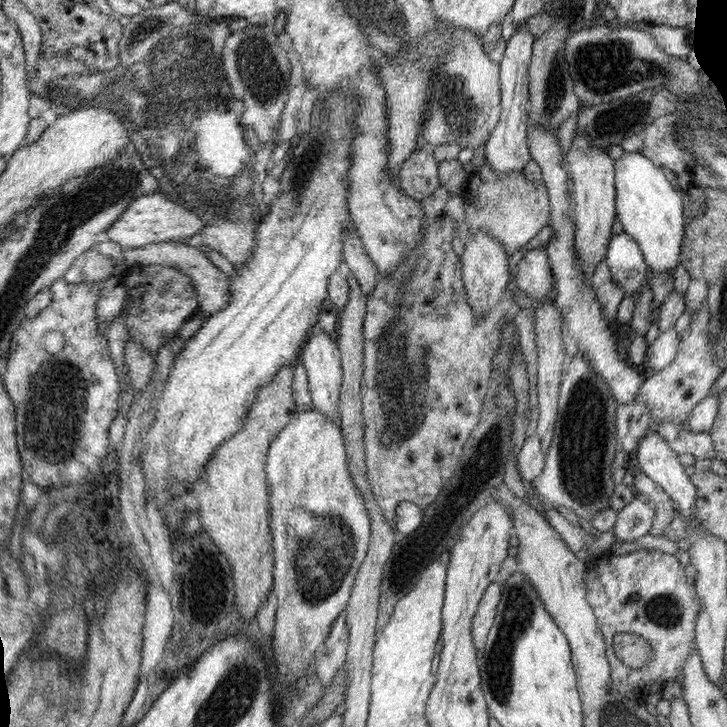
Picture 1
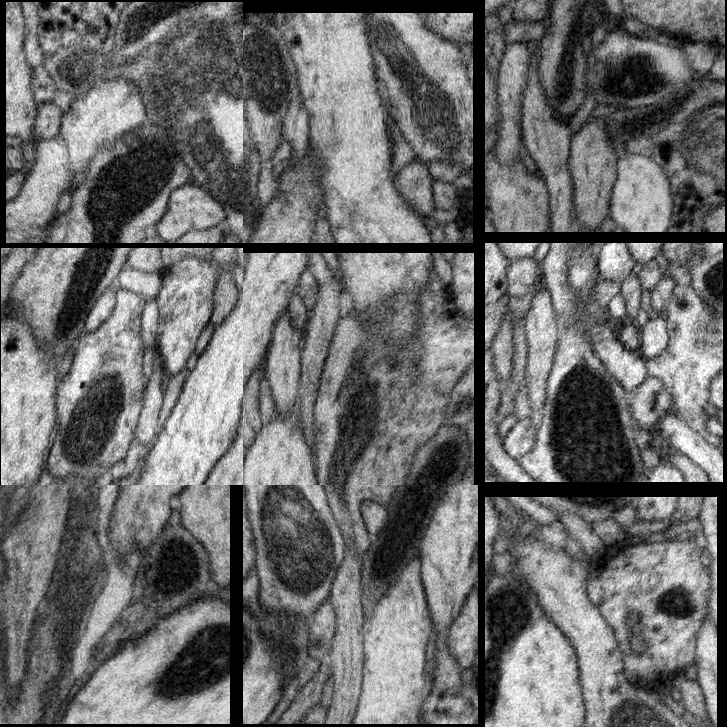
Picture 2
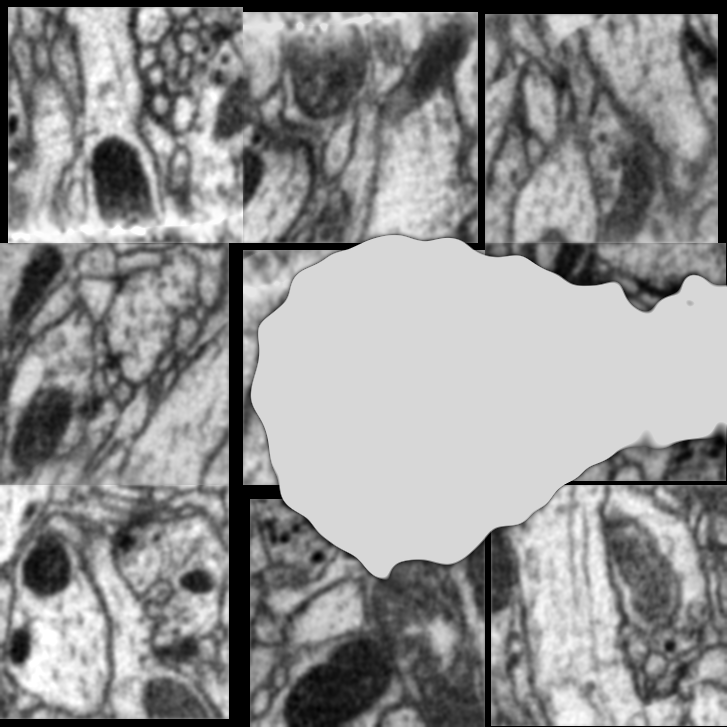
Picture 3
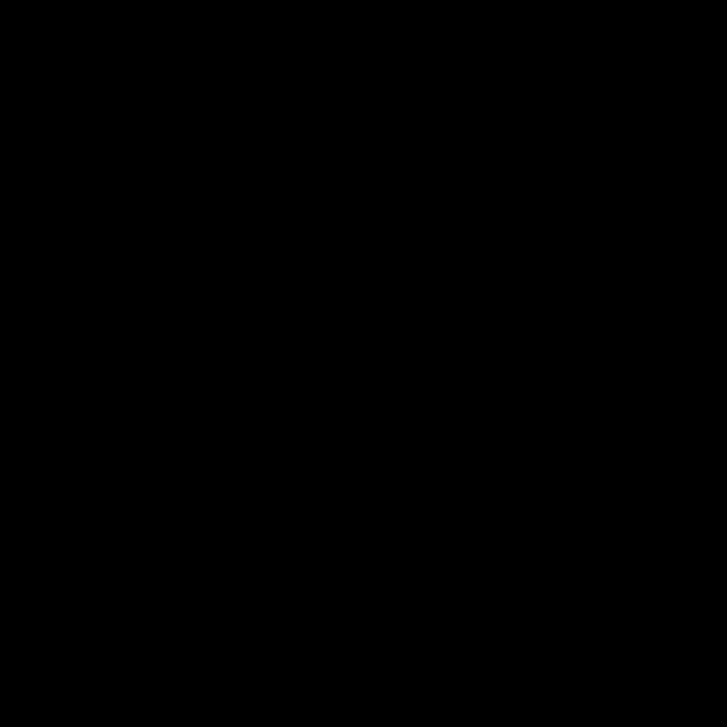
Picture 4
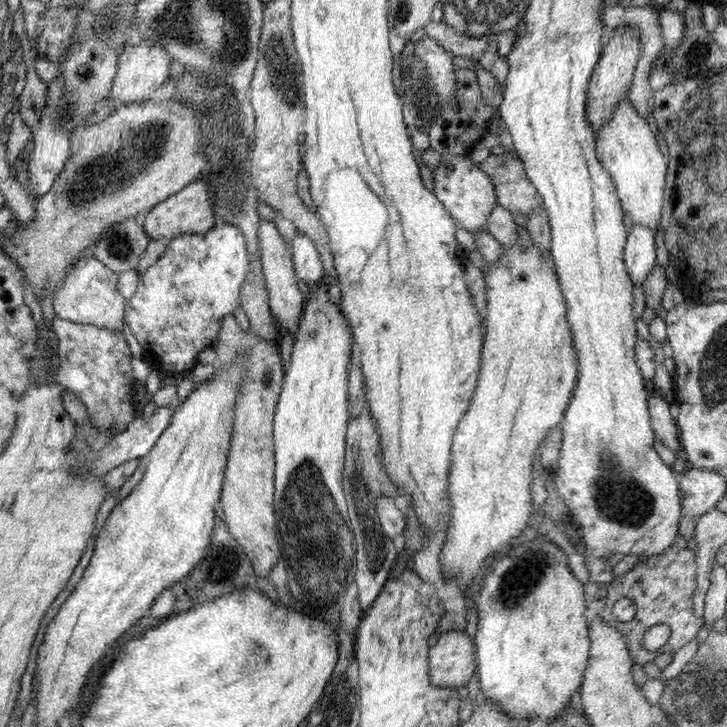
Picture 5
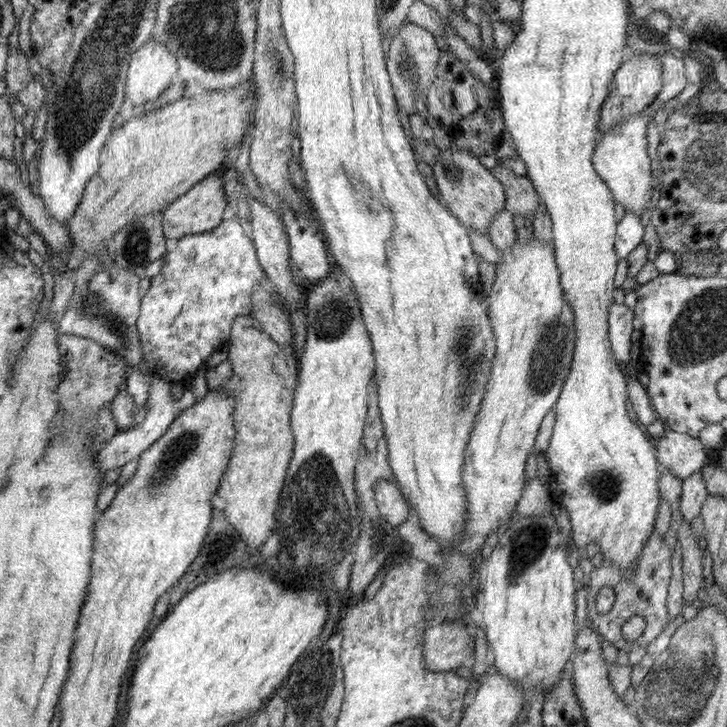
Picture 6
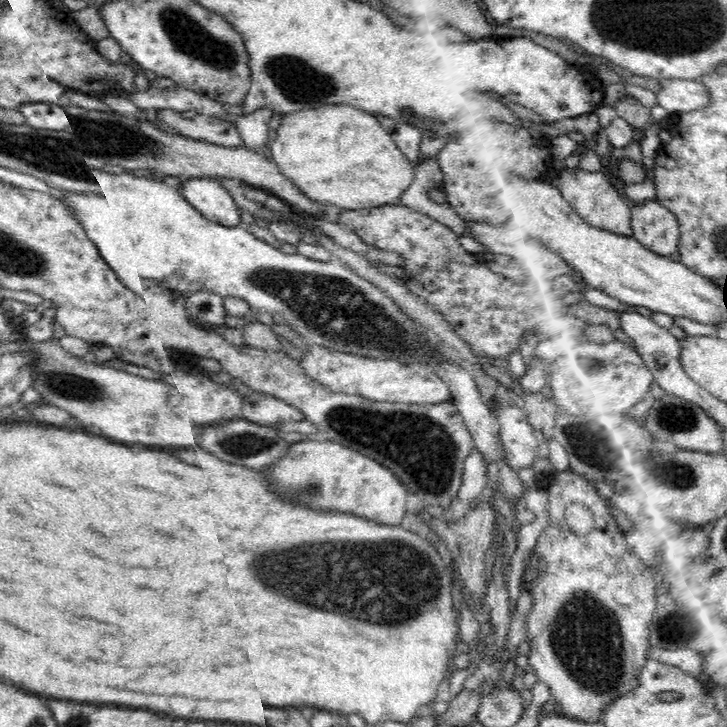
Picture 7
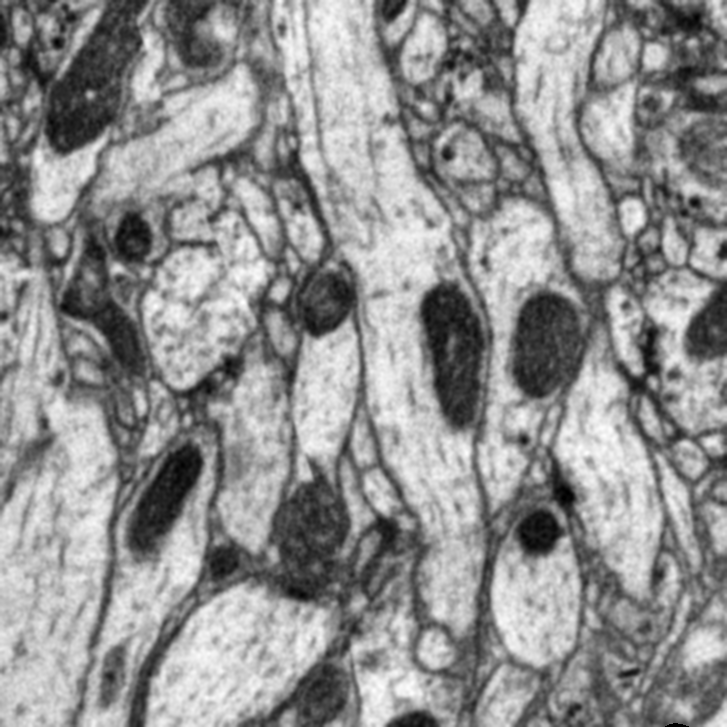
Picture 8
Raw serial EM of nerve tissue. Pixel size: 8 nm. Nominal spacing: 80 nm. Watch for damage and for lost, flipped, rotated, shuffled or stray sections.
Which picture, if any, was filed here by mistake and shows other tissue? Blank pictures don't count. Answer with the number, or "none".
7

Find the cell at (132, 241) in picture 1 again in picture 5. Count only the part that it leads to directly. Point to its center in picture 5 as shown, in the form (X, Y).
(190, 212)

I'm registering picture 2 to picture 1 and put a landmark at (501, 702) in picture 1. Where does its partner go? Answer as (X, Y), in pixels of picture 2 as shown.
(491, 726)

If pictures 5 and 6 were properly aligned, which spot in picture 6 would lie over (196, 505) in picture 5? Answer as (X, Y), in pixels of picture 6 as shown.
(189, 504)

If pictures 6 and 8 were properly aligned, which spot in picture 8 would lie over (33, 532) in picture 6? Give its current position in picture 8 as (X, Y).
(44, 547)

